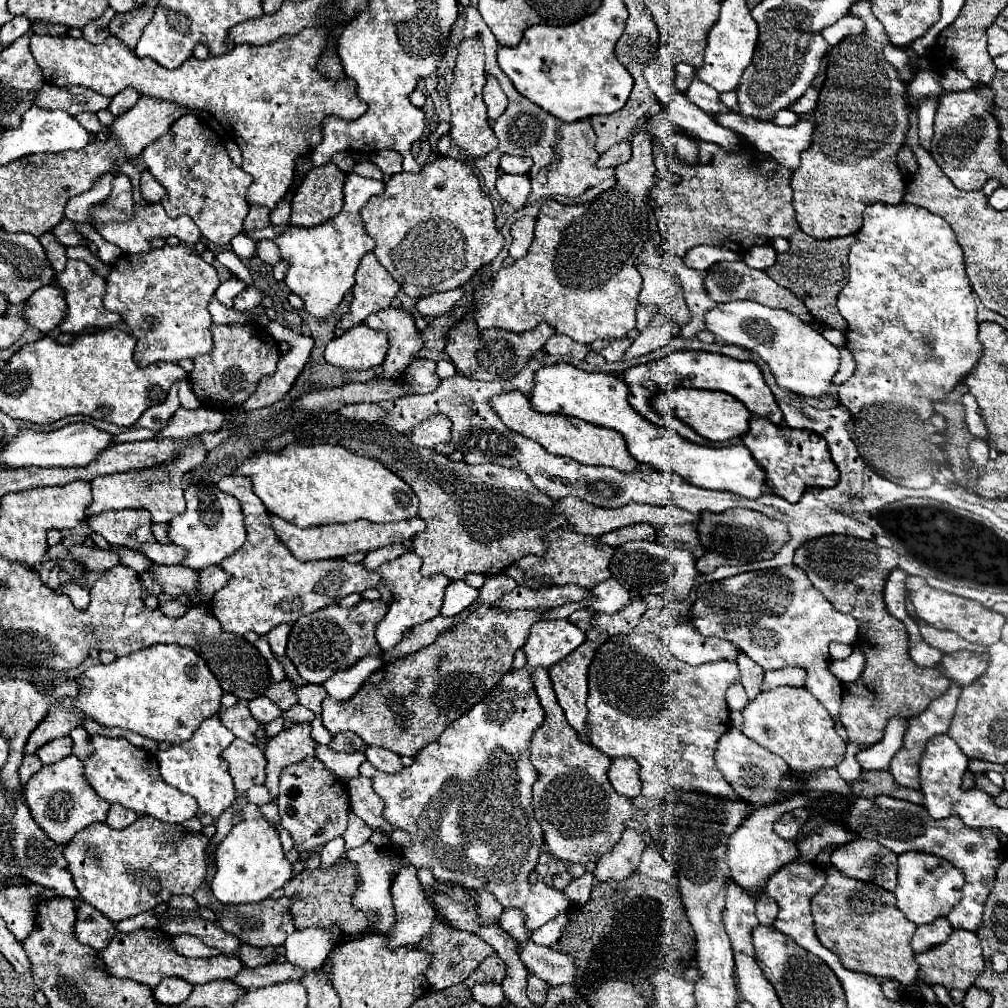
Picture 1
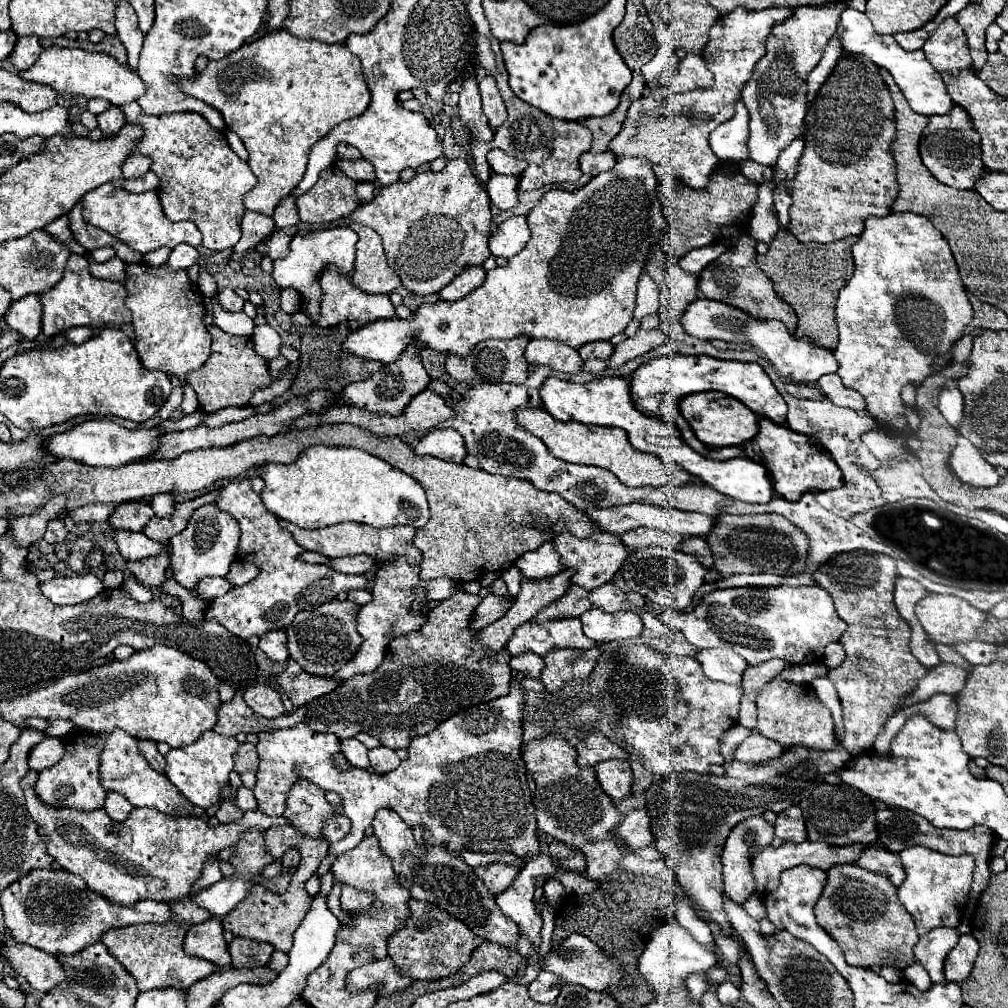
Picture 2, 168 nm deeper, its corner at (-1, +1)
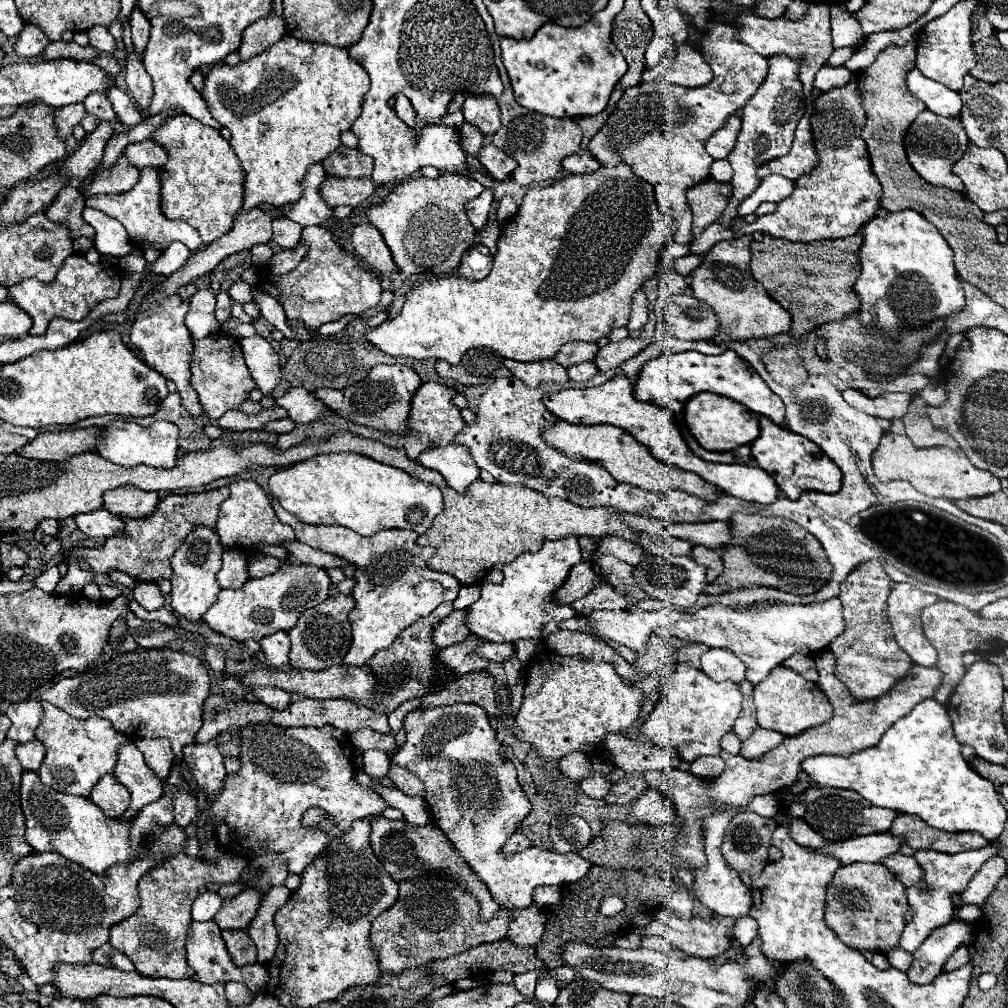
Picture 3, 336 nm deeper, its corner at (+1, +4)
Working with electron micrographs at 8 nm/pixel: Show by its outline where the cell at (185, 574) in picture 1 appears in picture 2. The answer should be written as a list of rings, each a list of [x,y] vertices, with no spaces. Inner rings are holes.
[[[204,578],[198,582],[198,596],[204,602],[212,602],[216,596],[226,594],[232,588],[232,584],[226,578]]]

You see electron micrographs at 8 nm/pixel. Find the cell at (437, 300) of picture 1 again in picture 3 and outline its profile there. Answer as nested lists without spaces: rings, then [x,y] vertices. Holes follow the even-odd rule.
[[[478,243],[466,251],[466,255],[460,261],[460,267],[456,269],[456,275],[470,281],[478,281],[478,279],[484,279],[490,273],[490,269],[492,269],[490,251],[488,247]]]

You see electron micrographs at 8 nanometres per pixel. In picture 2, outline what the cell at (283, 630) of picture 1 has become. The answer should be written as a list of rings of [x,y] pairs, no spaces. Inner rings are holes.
[[[270,630],[260,636],[260,650],[274,662],[286,662],[290,658],[286,648],[286,632],[284,630]]]

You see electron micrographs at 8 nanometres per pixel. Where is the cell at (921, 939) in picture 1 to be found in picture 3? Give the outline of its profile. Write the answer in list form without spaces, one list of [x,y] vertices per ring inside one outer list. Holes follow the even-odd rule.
[[[950,921],[944,927],[938,927],[928,935],[928,939],[912,953],[914,961],[906,973],[912,983],[930,983],[936,975],[942,973],[946,959],[956,951],[960,943],[972,943],[974,931],[970,923]]]

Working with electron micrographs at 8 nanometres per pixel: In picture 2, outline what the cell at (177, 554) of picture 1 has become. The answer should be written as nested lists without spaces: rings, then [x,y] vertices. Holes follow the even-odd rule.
[[[106,528],[106,532],[114,538],[114,542],[118,544],[118,548],[120,548],[120,552],[126,560],[142,560],[142,558],[148,558],[148,556],[156,556],[164,550],[162,544],[152,542],[142,532],[108,530],[108,528]]]

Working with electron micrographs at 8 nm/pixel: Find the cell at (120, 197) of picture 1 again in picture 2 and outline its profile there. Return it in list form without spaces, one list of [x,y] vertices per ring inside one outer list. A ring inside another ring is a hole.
[[[132,154],[122,164],[122,174],[124,174],[124,178],[138,178],[138,176],[146,174],[150,170],[150,166],[152,166],[150,158],[146,158],[142,154]]]

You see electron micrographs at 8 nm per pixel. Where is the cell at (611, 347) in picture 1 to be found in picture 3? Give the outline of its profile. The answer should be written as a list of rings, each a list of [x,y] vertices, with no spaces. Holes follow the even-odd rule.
[[[572,341],[568,345],[564,345],[558,355],[554,357],[558,363],[562,363],[564,367],[572,367],[584,361],[592,361],[598,353],[598,343],[586,343],[586,341]]]

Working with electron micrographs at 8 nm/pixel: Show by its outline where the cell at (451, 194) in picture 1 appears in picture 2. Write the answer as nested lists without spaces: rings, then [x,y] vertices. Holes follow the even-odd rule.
[[[456,158],[446,164],[442,172],[418,172],[408,182],[394,182],[384,186],[370,202],[356,208],[346,220],[360,222],[370,226],[380,234],[382,246],[388,256],[390,268],[400,276],[404,288],[414,294],[426,296],[440,292],[450,280],[462,274],[468,266],[480,266],[490,256],[488,238],[490,238],[490,200],[484,186],[472,174],[468,162],[464,158]]]

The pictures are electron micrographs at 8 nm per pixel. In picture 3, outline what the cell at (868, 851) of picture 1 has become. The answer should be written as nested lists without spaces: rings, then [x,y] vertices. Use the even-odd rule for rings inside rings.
[[[894,853],[894,855],[888,855],[886,859],[880,861],[886,869],[890,869],[896,879],[900,883],[904,883],[906,887],[914,885],[914,887],[924,887],[922,885],[922,871],[920,871],[920,865],[908,857],[908,855],[902,855],[902,853]]]

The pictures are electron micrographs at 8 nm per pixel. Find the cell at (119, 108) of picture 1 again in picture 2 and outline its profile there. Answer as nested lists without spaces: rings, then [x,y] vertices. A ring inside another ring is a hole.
[[[110,106],[106,112],[102,112],[98,116],[98,128],[102,130],[104,138],[114,136],[124,124],[126,124],[126,120],[124,120],[124,114],[120,112],[118,106]]]

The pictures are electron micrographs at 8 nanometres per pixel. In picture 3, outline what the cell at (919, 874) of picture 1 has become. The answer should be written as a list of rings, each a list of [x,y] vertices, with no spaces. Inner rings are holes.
[[[988,841],[988,845],[982,849],[962,851],[962,853],[954,853],[954,855],[938,853],[938,851],[924,851],[924,849],[914,853],[914,859],[918,861],[918,865],[924,871],[922,881],[924,881],[926,889],[916,889],[916,887],[906,889],[912,919],[906,923],[906,929],[900,937],[900,947],[904,951],[914,953],[916,947],[920,947],[922,941],[930,935],[930,931],[952,921],[952,917],[954,917],[954,901],[952,901],[954,895],[960,895],[968,887],[968,883],[972,881],[972,875],[976,875],[976,871],[982,867],[982,863],[988,861],[990,857],[994,857],[996,853],[998,853],[996,841]]]

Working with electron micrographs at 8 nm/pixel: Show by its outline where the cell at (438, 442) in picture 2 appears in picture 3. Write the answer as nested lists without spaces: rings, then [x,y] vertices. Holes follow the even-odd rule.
[[[448,443],[446,447],[432,445],[420,453],[418,463],[428,469],[434,469],[444,475],[448,485],[460,493],[466,491],[470,483],[474,483],[478,475],[478,465],[474,463],[468,447],[460,443]]]

